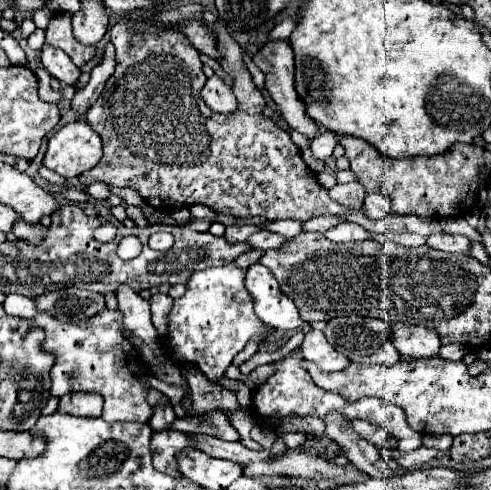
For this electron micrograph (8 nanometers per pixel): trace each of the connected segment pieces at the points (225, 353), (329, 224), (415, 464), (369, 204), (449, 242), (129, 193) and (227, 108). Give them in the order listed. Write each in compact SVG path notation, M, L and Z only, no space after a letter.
M232 261L224 267L210 267L190 277L184 297L174 301L168 315L168 335L164 335L164 353L174 365L192 365L210 379L218 379L248 341L266 333L268 327L256 317L252 299L244 287L246 271L248 269Z
M330 215L330 217L314 217L314 219L308 219L304 223L304 231L320 231L320 233L326 233L328 229L344 223L346 219L338 217L338 215Z
M424 445L414 449L414 451L408 451L408 453L402 453L402 451L394 451L392 457L398 461L400 467L404 469L422 469L428 461L432 461L434 457L438 455L436 449L426 449Z
M366 193L362 211L368 219L384 219L390 213L390 199L378 193Z
M430 235L426 245L446 253L468 253L470 239L464 235Z
M108 186L112 193L119 196L127 205L139 206L145 202L144 198L133 189Z
M212 75L206 81L202 89L202 99L216 113L234 113L238 109L238 99L234 97L232 87L228 87L218 75Z

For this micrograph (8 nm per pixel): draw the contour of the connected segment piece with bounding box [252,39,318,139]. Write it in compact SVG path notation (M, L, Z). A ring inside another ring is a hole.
M282 39L282 41L270 41L266 43L254 57L252 61L256 63L256 67L266 75L266 89L268 93L272 95L274 103L280 107L282 111L282 117L288 121L288 125L296 131L300 131L302 135L306 135L308 139L314 139L318 127L316 123L306 115L304 107L302 107L302 101L298 99L296 91L294 91L294 53L292 53L292 47L290 47L290 41L288 39Z

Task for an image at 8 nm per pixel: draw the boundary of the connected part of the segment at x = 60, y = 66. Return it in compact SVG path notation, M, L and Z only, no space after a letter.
M44 45L44 47L42 47L40 63L44 65L44 69L46 69L52 77L56 77L56 79L62 81L62 83L74 85L76 79L80 77L80 69L72 63L72 59L70 59L62 49L56 49L56 47L52 47L52 45Z

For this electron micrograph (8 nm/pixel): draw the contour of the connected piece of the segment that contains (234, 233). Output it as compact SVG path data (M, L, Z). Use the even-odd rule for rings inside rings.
M240 223L240 225L230 225L226 227L226 239L230 239L232 243L238 243L238 241L246 241L250 235L254 235L256 231L262 231L260 225L254 225L254 223Z

